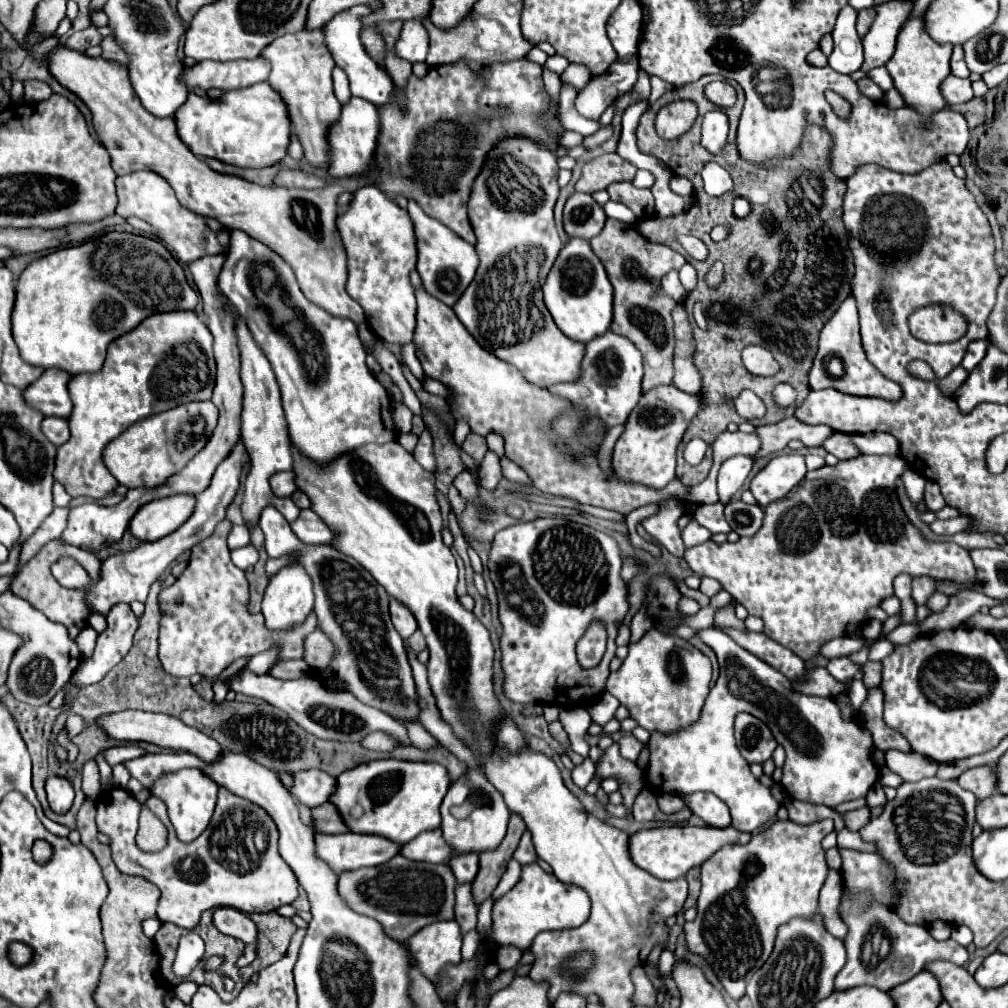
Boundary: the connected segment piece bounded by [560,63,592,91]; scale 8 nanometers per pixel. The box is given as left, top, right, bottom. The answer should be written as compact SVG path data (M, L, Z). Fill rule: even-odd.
M572 63L572 65L568 65L566 67L566 71L562 73L562 81L568 81L568 83L572 83L578 91L580 91L580 87L584 87L584 83L588 83L588 79L590 79L590 69L586 67L586 65L582 65L582 63Z

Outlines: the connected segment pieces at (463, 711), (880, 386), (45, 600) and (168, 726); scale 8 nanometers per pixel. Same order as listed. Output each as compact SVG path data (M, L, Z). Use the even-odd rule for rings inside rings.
M396 441L360 447L360 451L352 451L352 455L344 455L328 467L318 467L306 459L300 459L296 449L294 459L298 461L294 467L298 489L310 497L312 509L326 523L330 523L334 531L340 533L332 545L354 557L364 569L372 573L372 577L388 591L390 597L406 605L416 617L418 627L428 643L428 683L436 697L436 707L442 719L478 759L492 753L506 757L508 749L498 745L496 731L500 719L510 715L504 711L494 693L494 647L490 641L490 631L476 619L474 613L466 611L456 597L458 567L450 547L446 547L442 541L442 515L434 497L434 475L418 465L416 459Z
M850 295L846 297L846 301L840 305L840 309L834 313L834 317L824 325L822 333L820 333L820 345L818 345L818 353L814 359L814 365L810 369L810 377L808 377L808 385L810 389L824 389L824 387L834 387L838 391L844 393L852 393L852 395L872 395L872 397L882 397L882 399L900 399L902 389L898 383L886 379L880 371L876 371L876 367L866 359L864 348L861 341L860 331L858 331L858 311L856 311L856 299ZM832 357L838 357L844 365L844 375L834 379L828 375L826 365Z
M50 541L50 543L46 543L46 545L40 549L40 553L38 553L36 557L32 557L32 559L22 567L20 575L12 581L10 591L14 591L14 593L16 593L18 597L22 597L22 599L28 599L28 601L30 601L38 611L42 611L48 619L52 619L52 621L56 621L56 623L62 623L62 625L68 629L70 637L76 639L78 633L86 627L90 611L88 611L88 605L86 605L86 601L84 601L84 591L66 589L66 587L58 585L56 579L52 577L50 567L52 567L52 563L58 561L60 557L72 557L74 561L78 561L78 563L88 571L88 577L90 577L92 583L96 583L96 581L100 579L100 561L96 559L94 553L90 553L90 551L86 551L86 549L80 549L80 547L72 547L72 545L66 545L66 543L60 543L60 541Z
M118 711L118 713L108 713L108 715L100 715L96 719L96 725L100 729L104 729L110 737L120 739L120 741L148 741L154 743L158 747L164 749L174 749L174 751L188 751L192 755L196 755L198 759L202 759L204 763L212 765L222 757L222 747L208 735L196 731L194 727L184 725L180 719L164 715L164 713L146 713L146 711Z

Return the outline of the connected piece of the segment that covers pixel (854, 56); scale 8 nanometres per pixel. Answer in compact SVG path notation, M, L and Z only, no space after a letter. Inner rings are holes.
M846 5L836 21L836 27L832 31L834 37L834 51L828 57L828 65L838 73L854 73L860 69L862 57L862 43L856 33L856 9Z

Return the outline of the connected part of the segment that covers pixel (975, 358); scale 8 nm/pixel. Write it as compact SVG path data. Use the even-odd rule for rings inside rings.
M988 339L972 341L972 343L970 343L970 347L968 347L968 351L966 351L966 357L962 359L962 367L964 367L966 371L972 371L972 369L974 369L974 367L984 359L988 345L990 345L990 341L988 341Z

